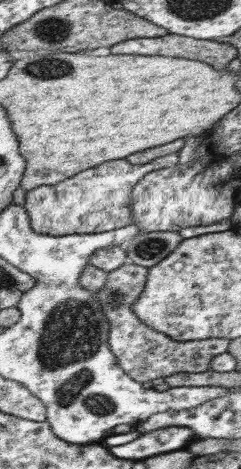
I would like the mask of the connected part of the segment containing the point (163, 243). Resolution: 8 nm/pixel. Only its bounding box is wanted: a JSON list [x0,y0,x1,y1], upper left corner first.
[119,232,182,270]

